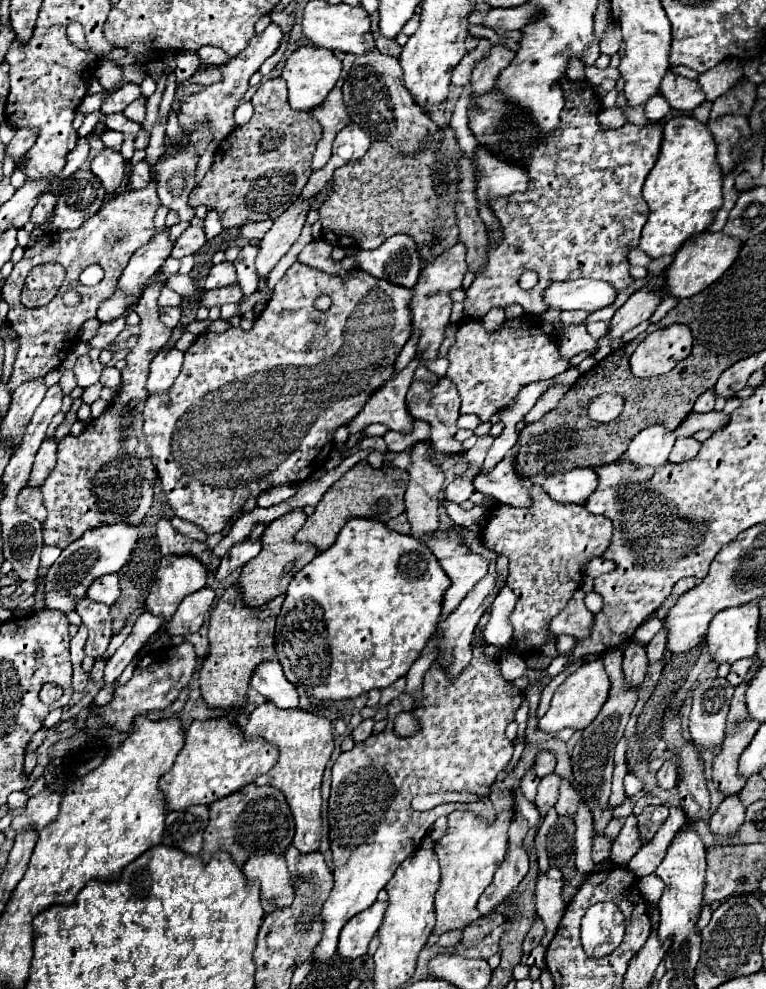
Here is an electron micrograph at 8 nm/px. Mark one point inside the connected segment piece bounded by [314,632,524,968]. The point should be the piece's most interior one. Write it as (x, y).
(461, 746)

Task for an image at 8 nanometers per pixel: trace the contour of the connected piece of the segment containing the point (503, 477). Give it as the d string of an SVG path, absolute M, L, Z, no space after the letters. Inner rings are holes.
M520 442L510 448L510 452L504 456L504 460L490 474L480 472L474 478L474 486L484 496L492 496L502 504L516 506L516 508L530 508L530 504L532 504L530 488L514 472L514 460L518 456L518 450L520 450Z

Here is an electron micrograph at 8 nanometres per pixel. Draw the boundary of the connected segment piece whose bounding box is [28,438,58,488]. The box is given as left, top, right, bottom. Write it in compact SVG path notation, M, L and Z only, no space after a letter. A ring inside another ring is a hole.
M46 438L36 454L36 462L34 462L34 472L30 474L30 484L32 488L36 486L42 486L46 476L54 470L54 464L56 464L56 446L58 442L54 438Z

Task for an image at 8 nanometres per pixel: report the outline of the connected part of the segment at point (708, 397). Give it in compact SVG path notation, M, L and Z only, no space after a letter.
M712 390L710 392L704 392L698 400L696 400L696 404L694 404L694 412L710 412L710 410L714 410L714 394L712 394Z

